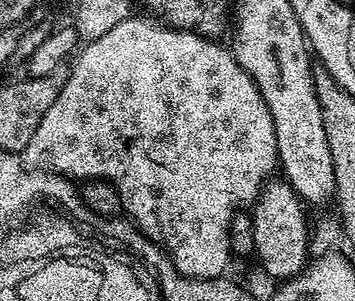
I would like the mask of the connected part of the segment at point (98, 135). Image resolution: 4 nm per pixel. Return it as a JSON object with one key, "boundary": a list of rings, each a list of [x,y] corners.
{"boundary":[[[133,16],[122,20],[115,28],[110,28],[106,36],[98,36],[87,43],[75,55],[71,63],[72,71],[67,71],[64,87],[56,92],[54,104],[46,108],[46,116],[42,116],[42,124],[34,128],[34,136],[30,136],[30,144],[22,151],[22,161],[25,166],[46,172],[52,165],[67,170],[71,174],[102,174],[116,181],[124,202],[144,226],[146,236],[151,242],[161,246],[171,258],[174,268],[183,278],[219,278],[225,273],[230,259],[228,248],[228,229],[232,217],[251,207],[264,189],[266,183],[277,173],[278,159],[276,157],[276,137],[274,136],[274,120],[270,116],[270,108],[258,90],[258,84],[244,71],[242,64],[227,45],[219,46],[219,41],[203,38],[192,30],[177,30],[175,26],[167,25],[155,17]]]}

